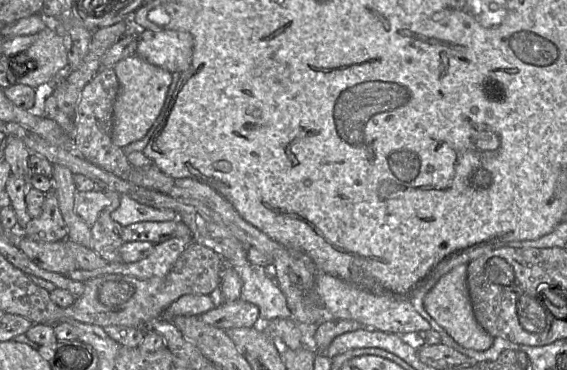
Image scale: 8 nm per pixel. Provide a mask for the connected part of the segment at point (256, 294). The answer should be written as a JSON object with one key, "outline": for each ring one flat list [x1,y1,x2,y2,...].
{"outline":[[254,264,233,267,242,280,239,299,259,308,262,324,275,319,293,318,286,297,275,278,266,274,265,268]]}

